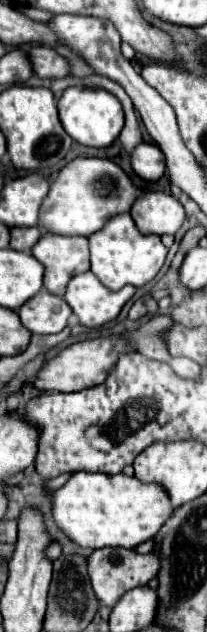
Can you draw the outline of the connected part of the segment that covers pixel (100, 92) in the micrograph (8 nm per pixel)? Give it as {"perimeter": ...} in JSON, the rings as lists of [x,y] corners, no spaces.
{"perimeter":[[[68,87],[58,101],[58,113],[64,131],[80,145],[94,149],[110,147],[124,127],[124,111],[120,107],[120,101],[114,95],[108,95],[108,91],[104,89]]]}

